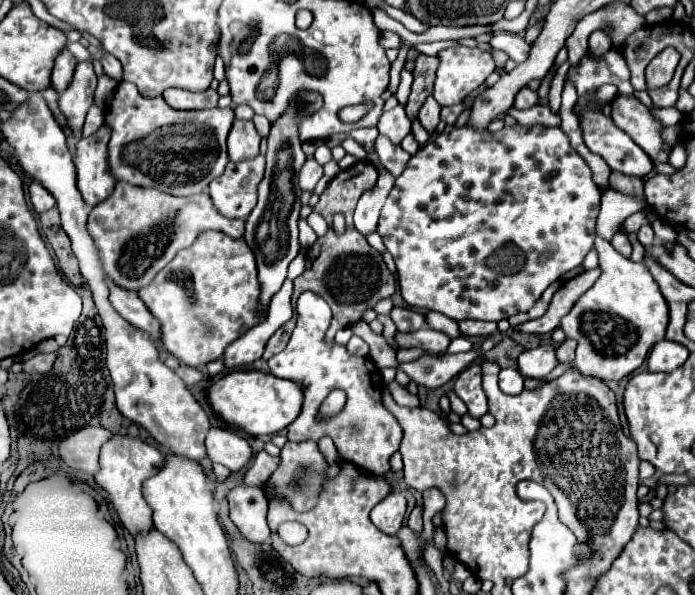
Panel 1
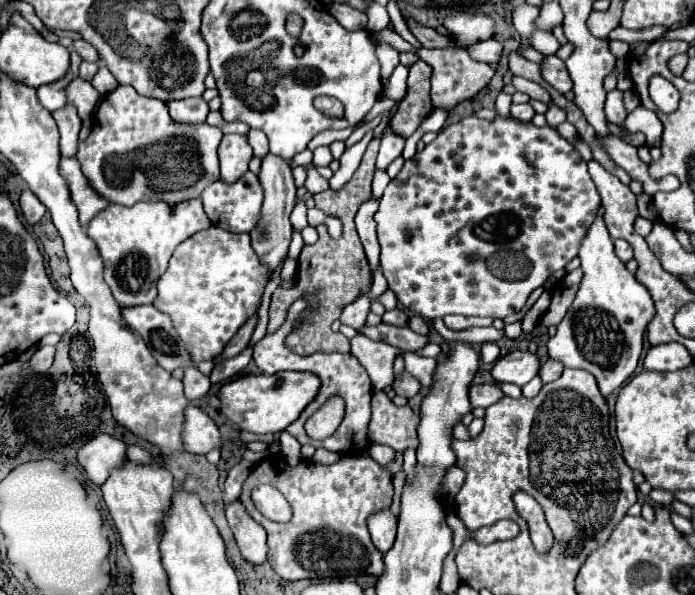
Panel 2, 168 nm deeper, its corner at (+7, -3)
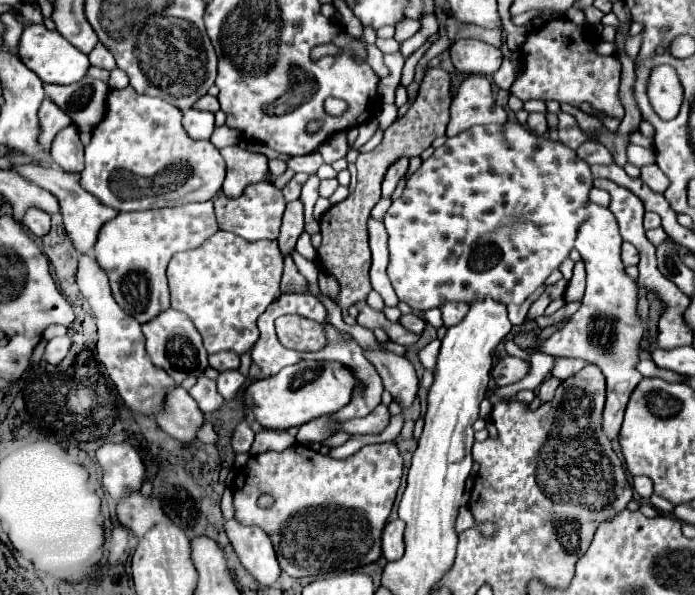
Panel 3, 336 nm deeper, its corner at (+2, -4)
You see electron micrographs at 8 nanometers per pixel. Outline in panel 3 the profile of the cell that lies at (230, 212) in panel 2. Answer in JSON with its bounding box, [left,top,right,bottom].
[215,182,285,240]

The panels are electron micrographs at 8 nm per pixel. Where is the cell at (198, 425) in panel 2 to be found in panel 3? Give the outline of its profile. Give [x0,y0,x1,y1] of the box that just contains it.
[153,386,205,442]

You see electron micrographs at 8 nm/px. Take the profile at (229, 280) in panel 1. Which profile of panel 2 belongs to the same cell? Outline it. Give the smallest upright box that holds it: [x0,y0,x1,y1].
[154,227,266,365]

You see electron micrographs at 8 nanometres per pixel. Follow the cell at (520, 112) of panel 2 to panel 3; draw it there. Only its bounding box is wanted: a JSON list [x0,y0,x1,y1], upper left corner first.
[527,114,547,136]

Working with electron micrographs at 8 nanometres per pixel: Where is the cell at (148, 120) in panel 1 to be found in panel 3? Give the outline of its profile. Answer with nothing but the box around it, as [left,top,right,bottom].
[81,86,225,212]

